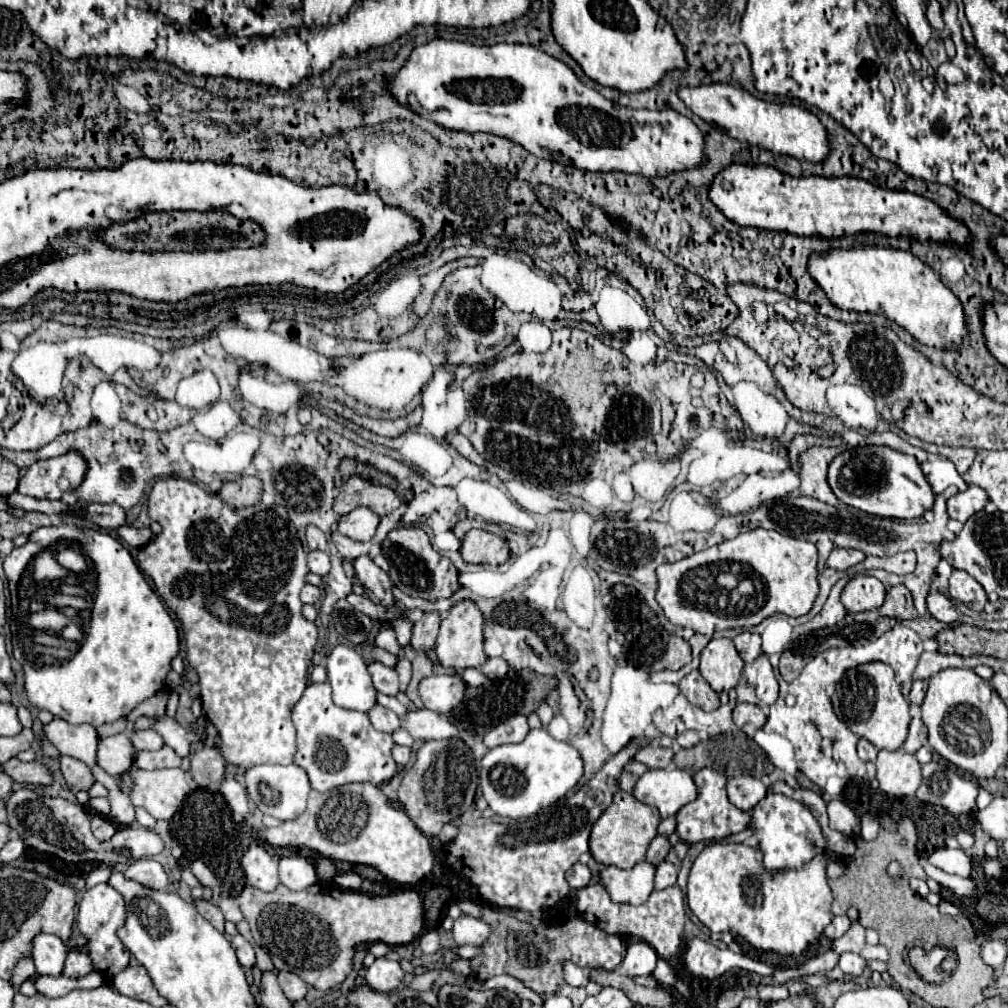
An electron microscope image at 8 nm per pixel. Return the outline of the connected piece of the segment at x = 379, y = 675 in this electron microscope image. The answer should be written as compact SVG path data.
M371 663L369 665L369 673L371 673L371 679L373 679L373 685L379 693L385 693L385 695L397 695L399 693L399 679L397 679L397 671L391 669L391 667L385 667L381 663Z

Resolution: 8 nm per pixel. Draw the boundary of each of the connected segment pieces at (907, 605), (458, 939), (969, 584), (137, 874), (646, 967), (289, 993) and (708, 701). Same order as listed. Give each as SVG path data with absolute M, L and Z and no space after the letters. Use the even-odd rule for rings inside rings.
M905 585L889 587L885 603L879 607L879 613L883 617L895 617L895 619L913 619L915 607L911 591Z
M461 915L459 919L455 919L451 933L453 933L453 939L457 945L483 945L483 941L489 937L491 929L481 919Z
M953 571L953 575L949 577L949 595L951 599L965 603L973 611L983 611L987 603L987 593L981 587L981 583L977 583L965 571Z
M139 859L135 863L131 863L123 875L131 881L137 881L149 889L165 889L169 885L167 873L163 871L163 867L153 861L153 859Z
M637 941L637 943L629 945L627 955L621 961L619 969L625 975L631 975L631 977L635 977L635 975L651 975L655 971L657 959L659 959L657 951L649 943Z
M279 971L279 985L289 1001L299 1001L307 993L307 983L303 983L303 979L291 971Z
M691 671L689 675L685 675L679 681L679 689L681 693L697 707L701 707L703 711L713 711L715 707L719 707L719 697L717 693L707 685L707 681L701 677L699 671Z

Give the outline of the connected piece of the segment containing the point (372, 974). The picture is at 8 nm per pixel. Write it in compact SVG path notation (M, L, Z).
M381 957L381 959L373 961L369 971L365 973L365 981L369 979L369 987L373 987L375 991L389 993L389 991L395 991L401 985L403 975L405 973L403 973L399 961Z

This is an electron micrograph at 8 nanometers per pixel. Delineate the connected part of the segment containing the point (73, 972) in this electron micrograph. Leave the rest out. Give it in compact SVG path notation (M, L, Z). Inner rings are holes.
M69 951L67 959L65 959L65 967L63 967L63 975L69 979L81 979L87 973L91 973L91 959L87 959L87 953L83 951Z

